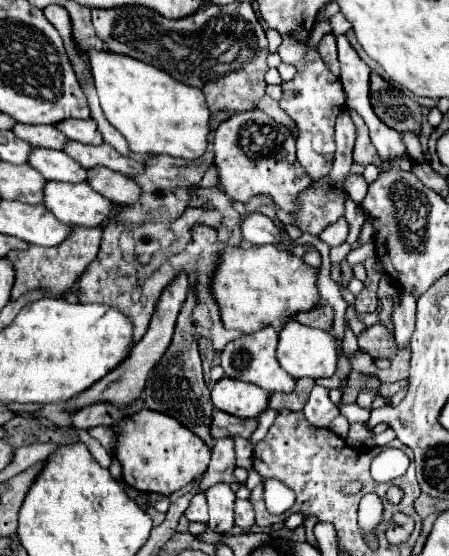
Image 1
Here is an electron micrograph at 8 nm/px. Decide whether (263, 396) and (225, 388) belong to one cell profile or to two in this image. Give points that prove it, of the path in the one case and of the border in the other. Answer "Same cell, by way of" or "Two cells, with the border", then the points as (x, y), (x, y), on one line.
Same cell, by way of (242, 402)

